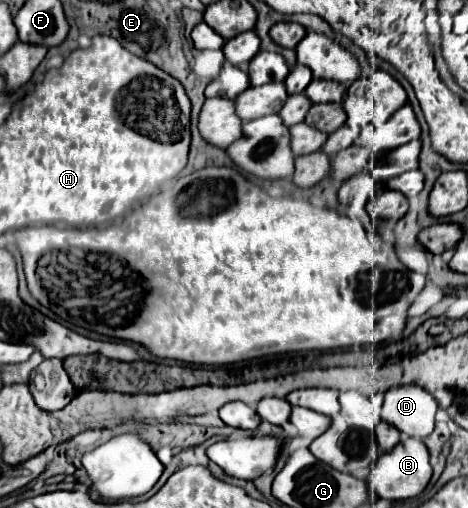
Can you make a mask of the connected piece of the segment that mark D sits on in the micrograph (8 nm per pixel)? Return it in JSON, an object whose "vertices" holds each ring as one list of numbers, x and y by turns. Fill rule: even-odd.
{"vertices":[[415,384,395,386,385,392,385,422,409,436,429,436,433,432,435,412,435,398]]}

